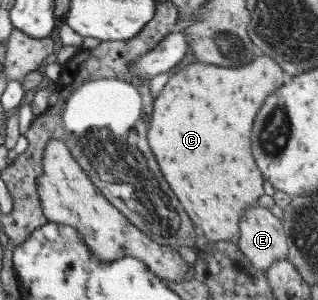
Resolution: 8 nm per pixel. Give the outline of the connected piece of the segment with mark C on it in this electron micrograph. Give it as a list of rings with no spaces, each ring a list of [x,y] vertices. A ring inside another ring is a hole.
[[[258,52],[250,63],[234,69],[211,67],[202,62],[189,63],[170,75],[160,93],[153,98],[154,119],[150,119],[147,129],[148,145],[156,157],[160,173],[190,217],[189,221],[210,242],[237,242],[243,214],[251,207],[256,207],[258,197],[264,194],[262,175],[250,155],[250,129],[264,99],[274,93],[286,78],[276,62]]]

